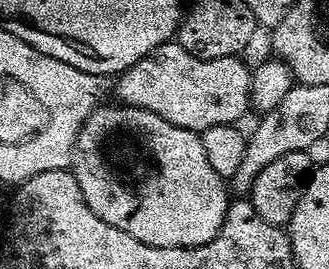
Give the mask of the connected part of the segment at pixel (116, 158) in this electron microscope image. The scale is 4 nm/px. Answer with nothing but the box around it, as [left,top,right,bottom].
[69,106,229,250]

